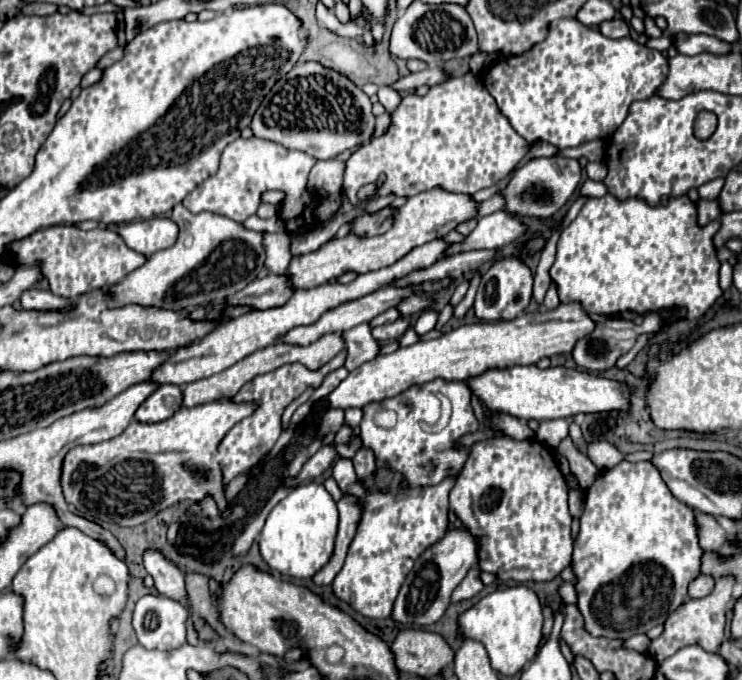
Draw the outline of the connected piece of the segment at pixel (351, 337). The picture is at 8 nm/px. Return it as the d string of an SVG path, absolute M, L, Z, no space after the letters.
M368 324L354 326L354 330L348 330L342 338L344 338L344 350L346 350L346 362L344 362L346 370L354 370L360 364L374 360L378 356L380 344L372 338Z

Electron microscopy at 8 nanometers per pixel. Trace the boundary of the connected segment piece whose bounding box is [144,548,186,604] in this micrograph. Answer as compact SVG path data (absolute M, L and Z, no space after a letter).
M146 548L144 550L144 566L150 576L154 576L154 586L162 596L180 600L186 604L186 592L184 592L184 574L176 564L172 564L162 550L158 548Z

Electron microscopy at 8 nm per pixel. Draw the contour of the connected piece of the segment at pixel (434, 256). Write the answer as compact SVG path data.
M442 240L426 242L424 246L416 246L414 250L410 250L402 260L396 262L396 265L358 275L354 282L350 282L346 286L336 282L336 284L324 284L324 286L318 286L318 288L312 288L312 290L298 290L298 292L294 292L294 298L290 298L290 302L286 302L286 306L276 306L274 310L254 310L254 312L248 312L248 314L244 314L240 318L234 318L234 320L218 326L210 334L206 334L202 340L196 340L192 344L186 344L186 346L174 350L174 354L166 362L162 362L162 366L158 366L158 370L154 370L154 374L150 374L148 382L184 386L184 384L208 378L212 374L218 374L218 372L230 368L232 364L236 364L238 360L246 358L248 354L278 342L278 338L284 336L290 328L302 326L302 324L312 324L326 310L330 310L330 308L334 308L334 306L338 306L342 302L366 296L366 294L386 286L388 282L409 274L416 268L426 268L426 266L434 264L436 260L444 258L444 248L446 246L448 244L442 242Z

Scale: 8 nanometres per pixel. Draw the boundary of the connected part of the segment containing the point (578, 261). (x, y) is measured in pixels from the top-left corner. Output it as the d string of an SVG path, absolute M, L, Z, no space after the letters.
M612 194L604 196L604 198L588 198L588 202L582 206L580 214L576 216L576 220L562 230L560 240L558 240L558 252L556 252L556 262L552 264L552 274L550 278L554 280L556 288L558 288L558 298L560 302L582 302L586 312L590 314L618 314L624 310L632 310L632 312L652 312L658 308L668 308L668 306L686 306L688 310L688 320L696 320L700 316L706 314L706 310L722 296L722 290L718 286L718 268L720 262L716 260L716 250L712 246L712 236L720 229L720 221L715 220L708 223L704 227L698 226L696 222L696 204L684 194L678 198L670 198L666 204L658 204L658 206L650 206L646 200L642 198L626 198L626 200L618 200Z

